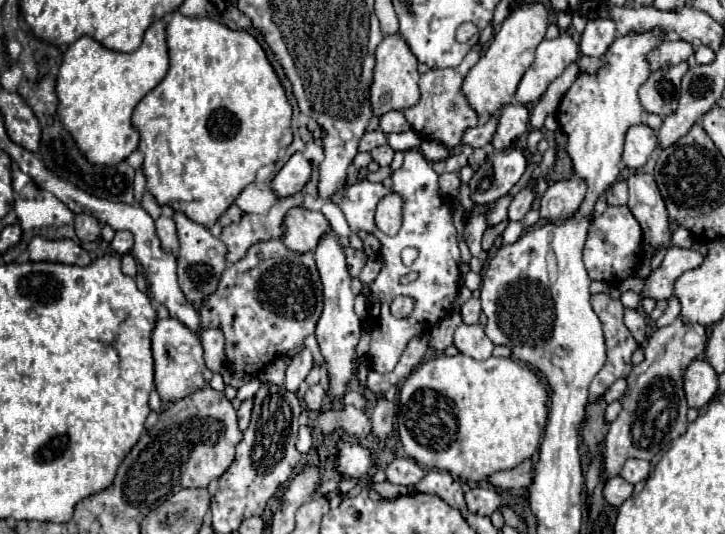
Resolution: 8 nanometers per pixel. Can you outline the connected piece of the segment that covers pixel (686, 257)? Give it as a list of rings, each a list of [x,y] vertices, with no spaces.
[[[671,246],[665,254],[663,264],[645,278],[641,296],[653,300],[667,300],[671,298],[671,284],[691,268],[697,268],[703,262],[703,256],[697,250],[683,250]]]

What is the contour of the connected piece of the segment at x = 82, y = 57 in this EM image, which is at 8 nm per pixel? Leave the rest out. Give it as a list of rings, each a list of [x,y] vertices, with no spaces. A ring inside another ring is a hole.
[[[155,20],[145,32],[143,44],[129,54],[107,50],[87,36],[67,48],[57,74],[57,114],[89,164],[115,166],[137,150],[139,134],[131,126],[133,108],[163,80],[167,68],[169,58],[163,20]]]

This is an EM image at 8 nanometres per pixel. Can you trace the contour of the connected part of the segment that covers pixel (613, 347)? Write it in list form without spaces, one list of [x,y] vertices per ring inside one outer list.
[[[593,294],[591,296],[591,306],[595,310],[595,314],[599,316],[601,324],[603,324],[603,334],[605,334],[605,344],[607,344],[607,362],[605,366],[599,370],[599,374],[593,378],[591,386],[589,386],[589,402],[597,400],[599,396],[605,394],[605,390],[617,380],[617,378],[627,378],[633,364],[631,364],[631,354],[635,350],[635,338],[631,336],[631,332],[625,328],[623,324],[623,304],[621,300],[613,300],[607,294]]]

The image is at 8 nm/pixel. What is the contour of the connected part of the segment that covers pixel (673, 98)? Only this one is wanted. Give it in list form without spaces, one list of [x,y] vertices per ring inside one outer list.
[[[689,62],[651,72],[647,82],[639,88],[639,100],[645,112],[667,118],[675,114],[681,96],[681,78],[689,70]]]

